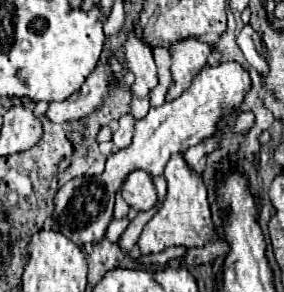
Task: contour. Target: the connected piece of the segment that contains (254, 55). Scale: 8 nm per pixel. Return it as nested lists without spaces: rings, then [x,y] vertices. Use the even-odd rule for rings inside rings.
[[[244,25],[240,35],[236,37],[246,61],[260,73],[264,75],[268,71],[268,65],[266,65],[266,59],[264,59],[264,45],[258,37],[258,33],[250,27],[250,25]]]

